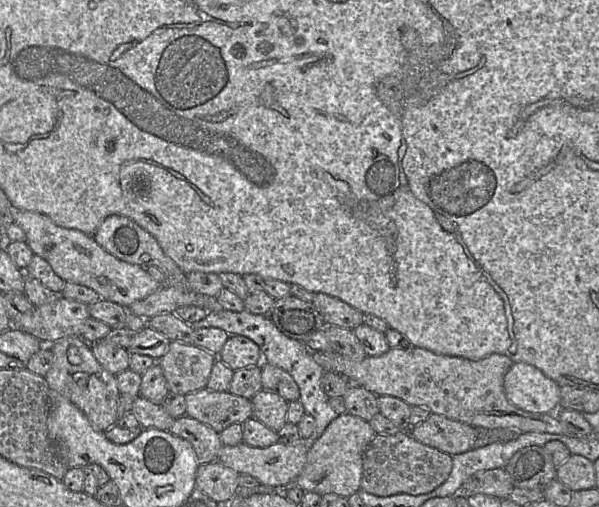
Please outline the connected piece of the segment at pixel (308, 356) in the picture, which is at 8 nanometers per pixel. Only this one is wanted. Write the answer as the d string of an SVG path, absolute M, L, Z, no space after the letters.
M220 309L209 311L205 318L190 325L194 328L217 327L226 331L229 335L246 336L259 346L263 362L287 371L299 387L299 401L303 404L305 412L315 418L315 431L312 435L312 441L319 438L329 423L340 415L330 406L330 397L321 386L324 368L314 361L312 352L303 342L284 335L268 316L254 314L246 309L240 312Z

